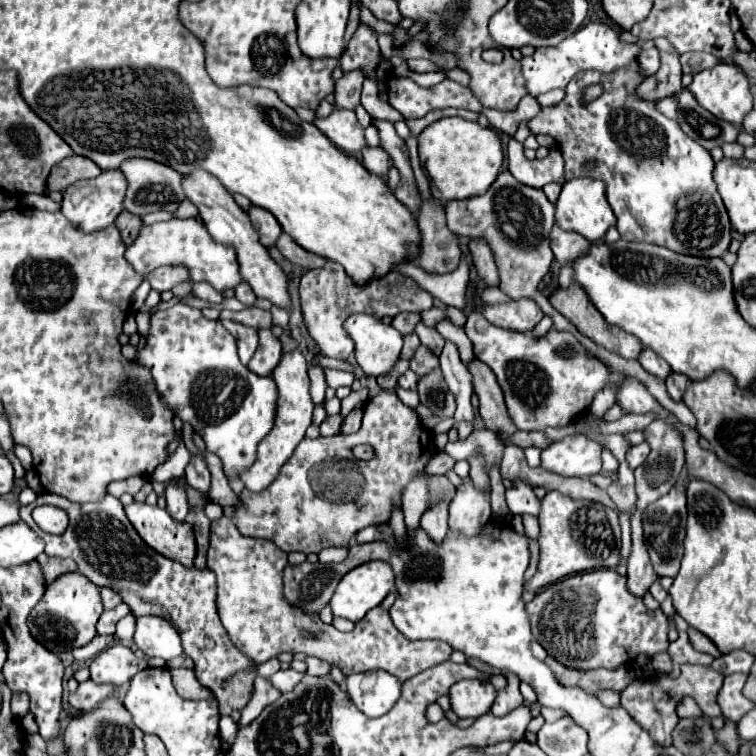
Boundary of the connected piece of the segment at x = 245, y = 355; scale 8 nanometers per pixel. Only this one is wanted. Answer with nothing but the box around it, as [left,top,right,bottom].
[221,320,257,364]

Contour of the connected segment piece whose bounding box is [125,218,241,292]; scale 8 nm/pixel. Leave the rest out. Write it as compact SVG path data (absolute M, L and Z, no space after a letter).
M173 218L167 222L155 222L155 224L143 226L137 240L133 242L133 246L127 248L125 258L127 258L127 262L131 262L133 270L137 274L141 274L143 278L147 278L149 272L153 272L157 266L183 264L191 272L191 282L205 280L219 292L223 292L225 288L235 288L241 282L235 250L211 240L209 232L195 218L187 218L187 220Z

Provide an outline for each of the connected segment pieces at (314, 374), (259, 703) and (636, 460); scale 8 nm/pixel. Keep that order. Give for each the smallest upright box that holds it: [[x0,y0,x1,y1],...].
[[309,366,327,406],[237,676,281,728],[627,444,649,470]]

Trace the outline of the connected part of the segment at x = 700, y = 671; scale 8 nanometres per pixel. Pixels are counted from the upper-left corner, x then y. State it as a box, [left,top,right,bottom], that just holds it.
[621,664,723,746]

